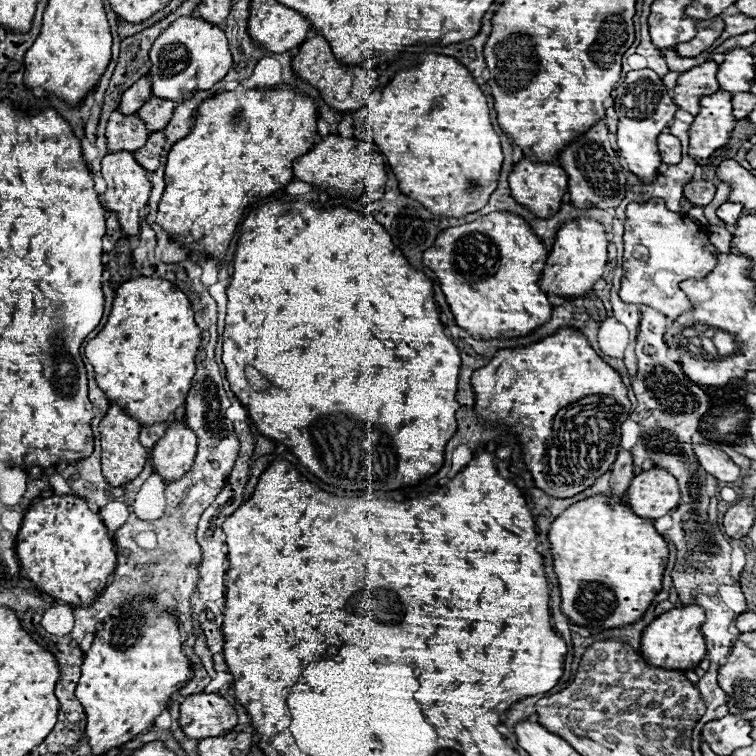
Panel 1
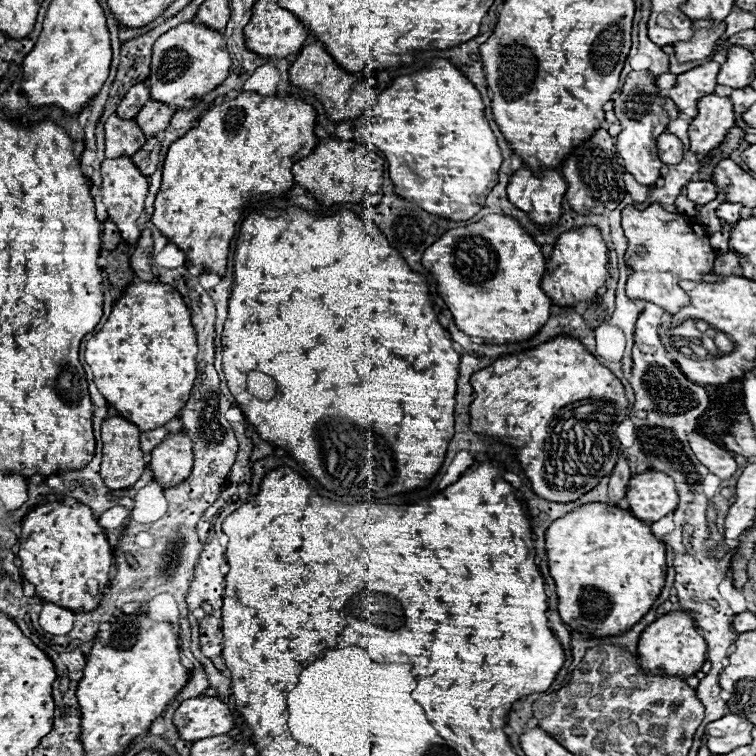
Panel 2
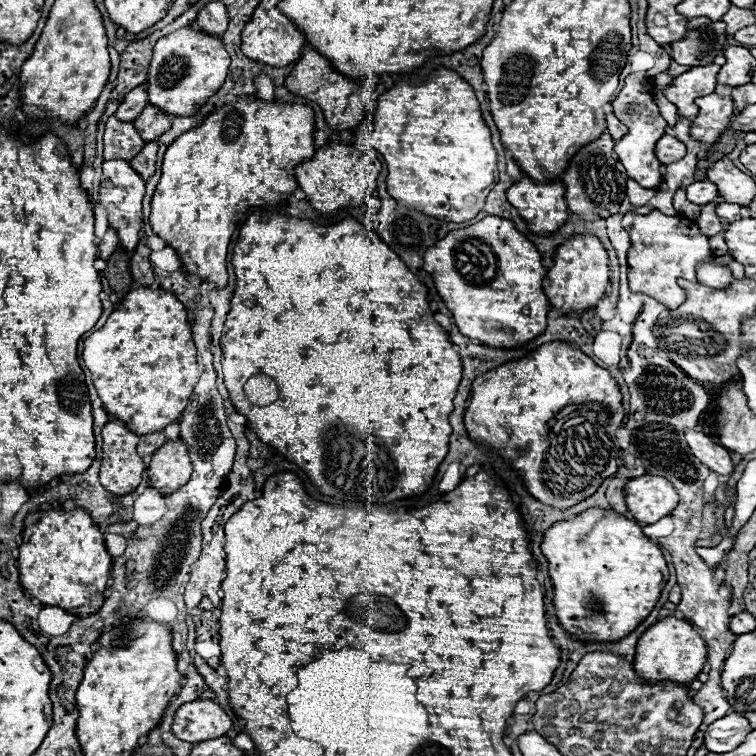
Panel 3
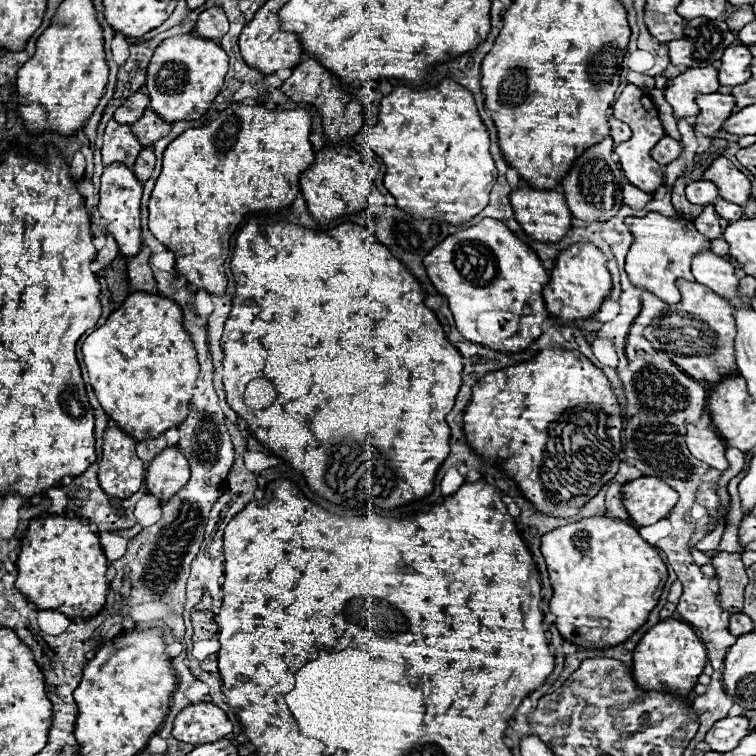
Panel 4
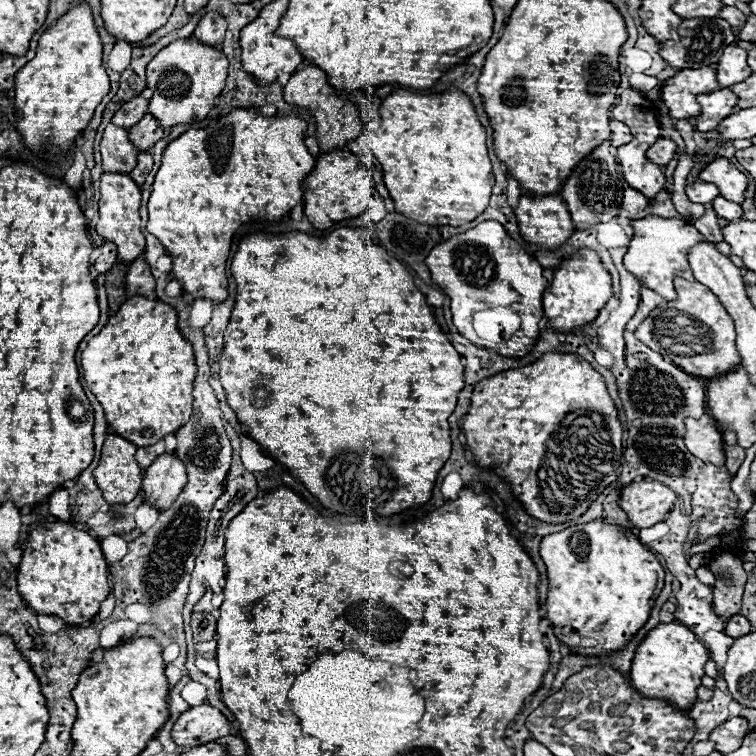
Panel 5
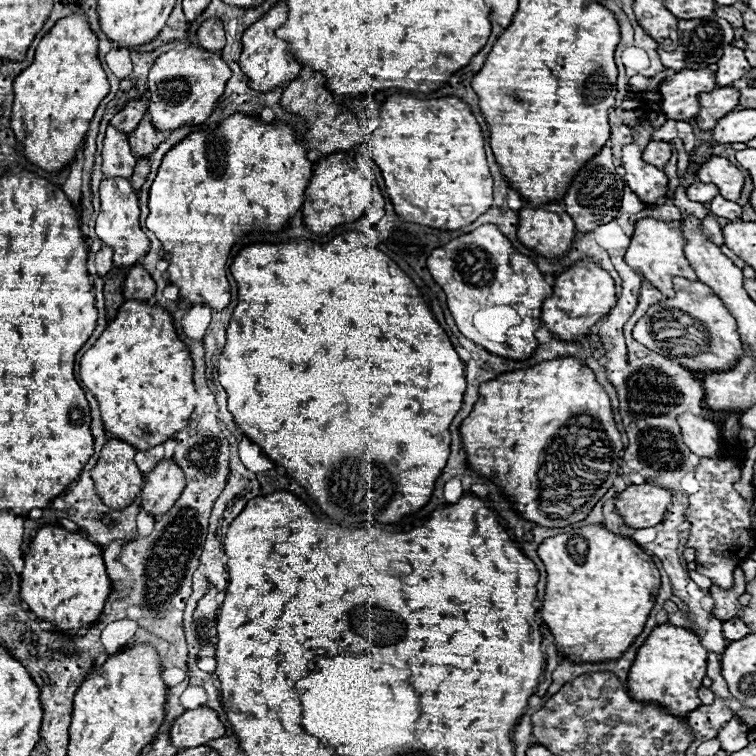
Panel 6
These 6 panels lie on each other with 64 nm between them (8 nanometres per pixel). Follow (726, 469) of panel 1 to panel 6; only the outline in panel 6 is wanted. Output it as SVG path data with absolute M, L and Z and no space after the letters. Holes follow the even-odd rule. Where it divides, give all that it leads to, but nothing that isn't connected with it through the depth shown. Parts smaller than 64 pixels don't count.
M684 412L678 416L684 444L700 458L714 458L720 450L720 432L710 418Z

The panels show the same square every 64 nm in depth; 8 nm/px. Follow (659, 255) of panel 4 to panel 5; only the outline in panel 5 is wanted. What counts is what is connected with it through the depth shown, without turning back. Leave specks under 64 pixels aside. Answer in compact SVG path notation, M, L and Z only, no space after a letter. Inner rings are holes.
M646 216L646 218L634 220L632 226L634 226L634 238L632 238L628 252L624 256L624 266L644 286L650 286L650 290L658 292L666 300L674 300L676 292L674 292L672 280L676 276L682 276L682 278L691 282L695 281L692 270L688 266L688 260L686 260L686 254L688 254L690 246L704 240L702 234L698 234L698 230L694 230L694 226L690 222L678 220L678 218Z

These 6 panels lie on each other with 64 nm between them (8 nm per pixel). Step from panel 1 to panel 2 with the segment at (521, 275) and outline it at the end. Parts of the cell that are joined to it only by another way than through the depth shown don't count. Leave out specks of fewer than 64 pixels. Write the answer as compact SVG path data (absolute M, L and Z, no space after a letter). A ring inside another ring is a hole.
M490 214L466 228L448 230L438 242L434 242L434 246L426 248L422 266L434 274L438 292L452 312L456 326L468 336L482 338L490 344L522 342L538 334L544 322L550 318L552 300L540 288L540 280L546 272L544 254L532 236L528 236L522 226L514 222L514 218Z

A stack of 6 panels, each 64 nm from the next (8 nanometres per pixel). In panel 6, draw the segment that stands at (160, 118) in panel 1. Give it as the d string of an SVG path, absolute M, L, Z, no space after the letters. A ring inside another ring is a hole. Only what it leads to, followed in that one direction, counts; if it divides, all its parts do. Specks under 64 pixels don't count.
M144 116L138 124L138 128L128 134L128 142L132 152L136 154L136 158L148 158L164 140L168 134L162 134L160 130L154 130L154 126L150 126L150 118Z

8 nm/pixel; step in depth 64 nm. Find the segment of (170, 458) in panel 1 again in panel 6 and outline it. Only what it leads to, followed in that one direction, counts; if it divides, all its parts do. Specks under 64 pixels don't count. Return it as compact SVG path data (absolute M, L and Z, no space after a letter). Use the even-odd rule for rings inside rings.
M172 460L160 462L146 476L146 486L142 488L140 494L142 510L146 510L152 516L166 514L180 498L184 486L186 486L186 478L182 476L182 470Z

